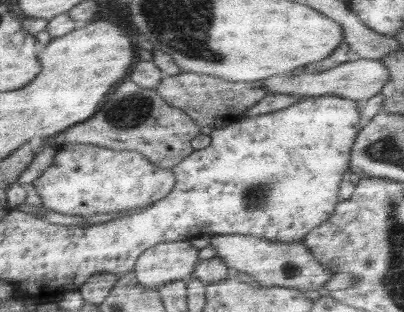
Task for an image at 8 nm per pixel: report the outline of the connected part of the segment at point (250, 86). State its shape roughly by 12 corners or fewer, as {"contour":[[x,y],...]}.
{"contour":[[182,72],[154,89],[213,129],[267,96],[262,79]]}

